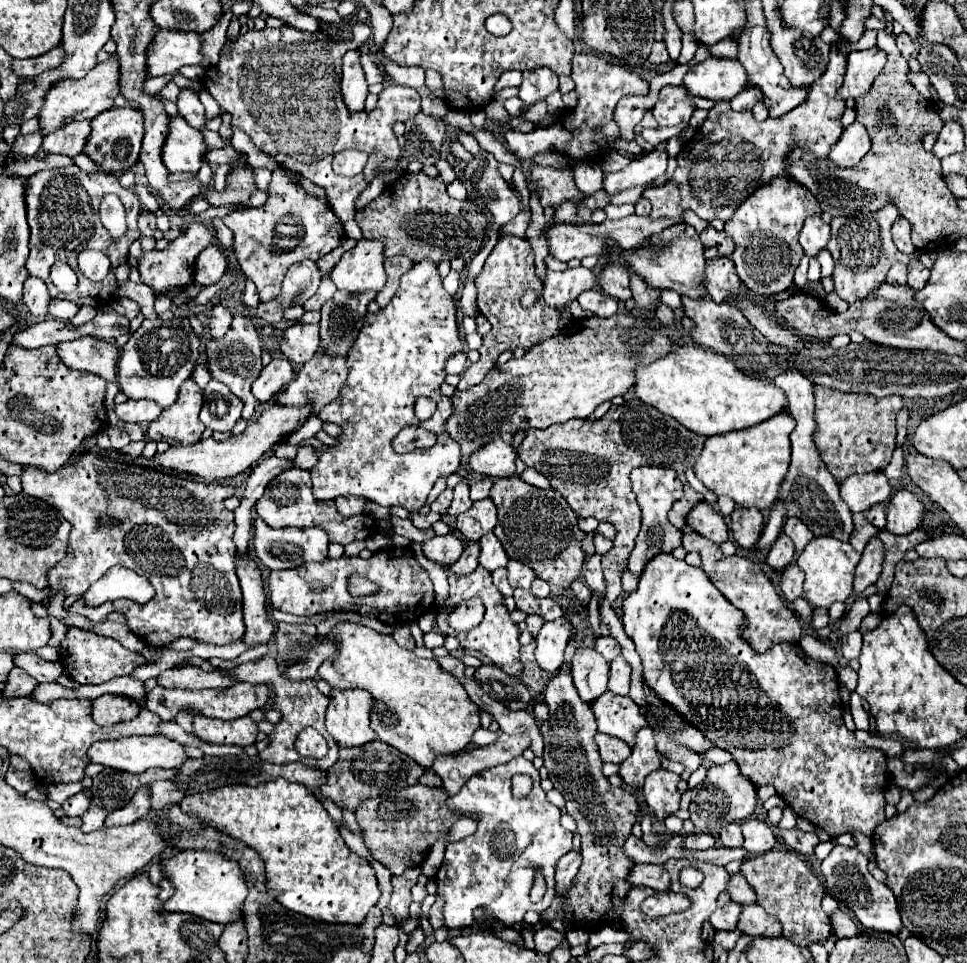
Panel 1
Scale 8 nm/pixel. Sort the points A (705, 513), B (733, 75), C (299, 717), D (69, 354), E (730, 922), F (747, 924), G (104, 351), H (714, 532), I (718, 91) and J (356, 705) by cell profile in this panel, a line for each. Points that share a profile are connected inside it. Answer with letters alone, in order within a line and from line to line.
A H
B I
C
D G
E
F
J

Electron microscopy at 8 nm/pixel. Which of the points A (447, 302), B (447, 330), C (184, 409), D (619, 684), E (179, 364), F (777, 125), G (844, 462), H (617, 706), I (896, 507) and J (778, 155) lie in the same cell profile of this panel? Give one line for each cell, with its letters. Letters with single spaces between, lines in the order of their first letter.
A B
C
D
E
F J
G
H
I

